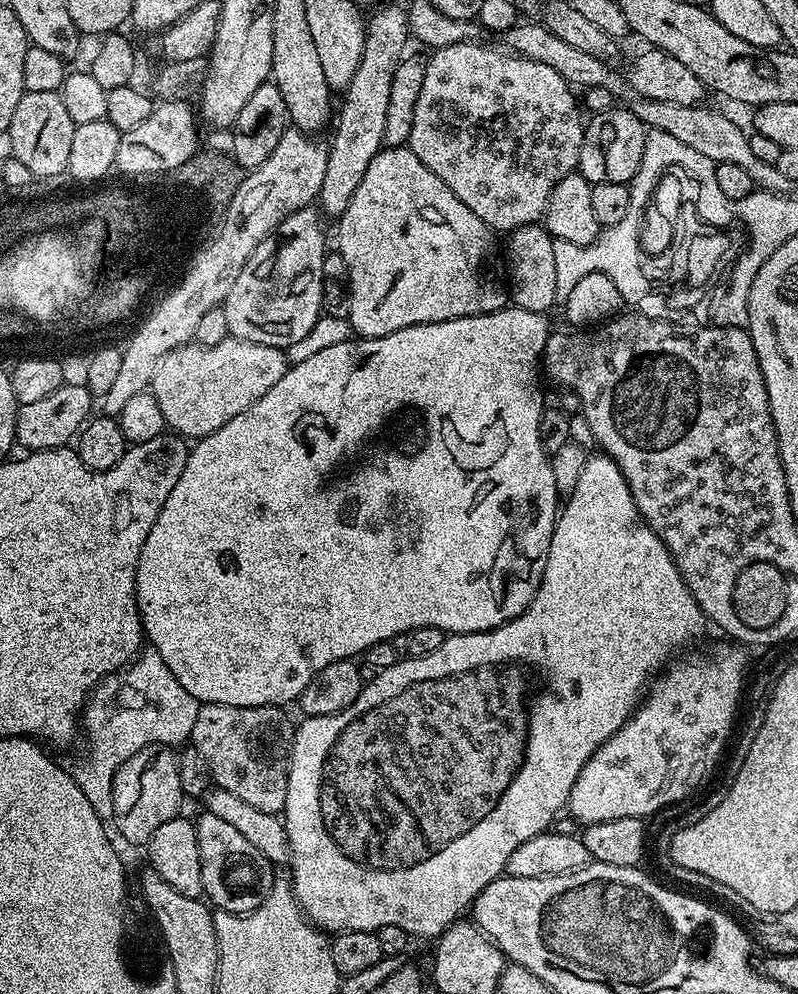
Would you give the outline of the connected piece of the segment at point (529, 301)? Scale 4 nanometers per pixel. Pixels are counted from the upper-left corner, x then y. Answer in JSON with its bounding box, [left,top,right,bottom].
[503,223,560,313]

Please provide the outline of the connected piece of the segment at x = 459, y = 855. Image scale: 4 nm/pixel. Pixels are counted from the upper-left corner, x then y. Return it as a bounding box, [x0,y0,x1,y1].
[282,454,706,938]

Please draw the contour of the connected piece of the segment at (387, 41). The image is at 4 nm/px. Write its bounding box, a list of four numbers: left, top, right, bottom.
[318,4,410,218]

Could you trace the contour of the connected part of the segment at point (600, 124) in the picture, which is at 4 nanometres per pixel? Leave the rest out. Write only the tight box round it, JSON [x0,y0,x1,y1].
[578,106,648,185]

